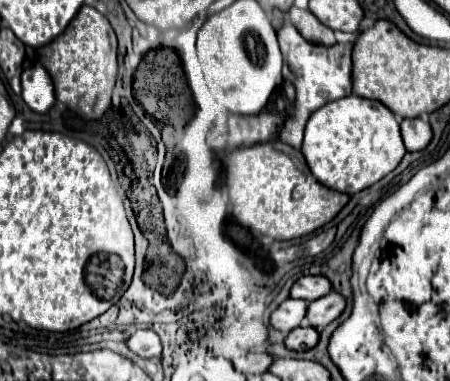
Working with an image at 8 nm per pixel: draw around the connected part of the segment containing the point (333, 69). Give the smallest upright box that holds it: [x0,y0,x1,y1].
[278,21,352,149]

